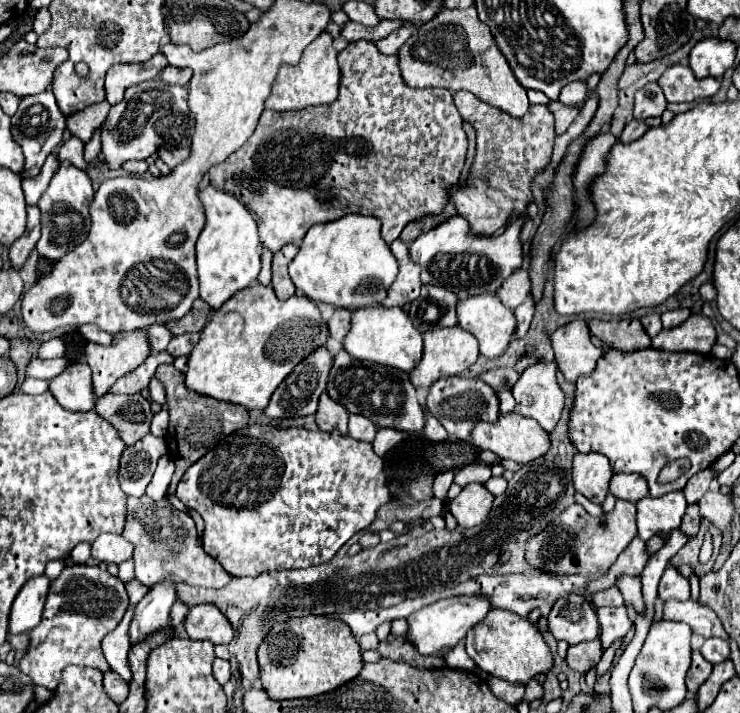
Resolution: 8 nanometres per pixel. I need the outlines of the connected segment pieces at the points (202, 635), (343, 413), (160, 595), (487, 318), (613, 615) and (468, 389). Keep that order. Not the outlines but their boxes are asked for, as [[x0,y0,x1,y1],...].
[[183,604,233,644],[317,392,349,434],[129,576,177,642],[459,294,515,358],[597,606,633,648],[425,378,499,440]]

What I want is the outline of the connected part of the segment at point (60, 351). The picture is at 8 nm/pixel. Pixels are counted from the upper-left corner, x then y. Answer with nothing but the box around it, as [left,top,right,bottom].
[39,338,65,358]

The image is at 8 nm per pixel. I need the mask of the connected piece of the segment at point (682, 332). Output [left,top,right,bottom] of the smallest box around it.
[651,314,717,354]

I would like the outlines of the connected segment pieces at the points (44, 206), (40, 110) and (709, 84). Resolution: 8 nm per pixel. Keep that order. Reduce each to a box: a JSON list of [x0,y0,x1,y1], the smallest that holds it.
[[37,160,93,260],[11,90,67,180],[659,66,721,102]]

